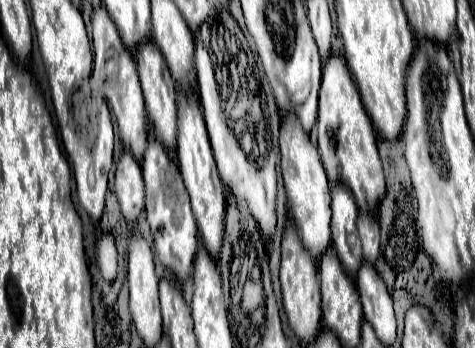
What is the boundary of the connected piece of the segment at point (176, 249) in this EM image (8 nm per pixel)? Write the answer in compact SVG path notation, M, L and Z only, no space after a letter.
M150 131L150 141L142 159L142 173L146 183L146 215L150 231L154 235L154 249L158 259L180 279L184 281L194 267L196 247L198 247L198 227L190 209L190 197L186 193L178 165L172 161L172 155Z

